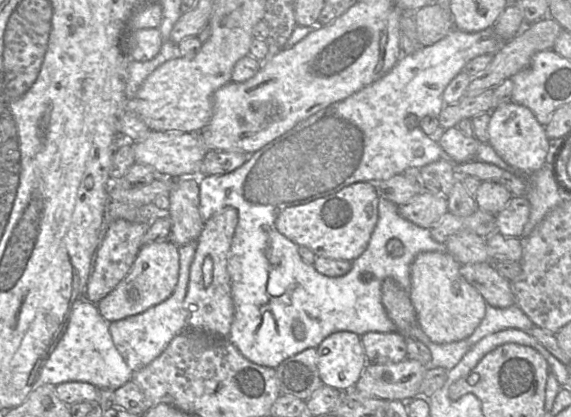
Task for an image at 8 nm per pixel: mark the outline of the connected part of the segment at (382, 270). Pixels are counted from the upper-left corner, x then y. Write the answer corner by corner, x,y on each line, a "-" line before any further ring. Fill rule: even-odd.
493,27
486,28
482,31
475,33
468,33
458,29
453,29
447,36
439,40
435,44
427,47
421,47
417,51
409,55
402,55
394,67
375,82
365,86
358,92
352,94
348,98
334,103
305,120
297,123
293,128
277,137
273,141
269,142
266,146
249,155
249,159
241,167
237,168
233,172
224,175
208,175
199,177
199,212
204,221
207,221
215,214
220,212
226,207
233,207
238,213
238,223
235,229
235,233
231,242
231,247
228,256
228,273
231,279
231,292
234,303
234,318
231,324
229,333
230,342
251,362
266,366
270,368
276,368
284,360
302,352
308,348
317,348
319,344
329,335
339,331
349,331
364,335
367,332
397,332
396,326
393,321
388,317
386,310
381,301
381,285
384,279
391,277
395,279
406,291
410,291
411,287
411,264
415,257
422,252
438,251
445,252
445,244
438,243
433,240
430,229
420,227
407,219
403,218
399,213
397,205
391,201
379,196
378,204
378,221
370,237
366,250
354,261
352,261
351,270
344,276
340,277
328,277
319,273
313,265
307,264
302,260
299,255
299,246
286,238
280,232
278,232
275,222
278,215
286,208
292,208
295,206
301,206
309,204
321,198
325,198
334,195
344,189
345,187
357,182
378,183
390,179
391,177
402,174
409,168
422,168
423,166
435,162
441,158
448,158
444,150
439,144
433,141
428,135
426,135
421,129
421,121
426,116
438,117
442,108
444,107
444,101
442,98
443,92
448,84
464,69
466,64
472,59
484,55
495,54
502,46
502,41
495,33
-
390,239
398,239
404,246
404,254
399,258
392,258
386,251
386,244
-
302,322
305,325
306,336
302,340
295,338
293,333
294,324

